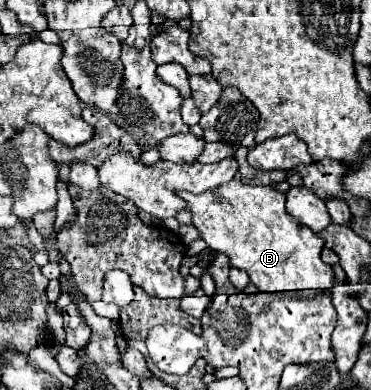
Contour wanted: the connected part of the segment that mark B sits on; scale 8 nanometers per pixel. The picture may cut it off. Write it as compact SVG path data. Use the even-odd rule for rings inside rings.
M232 180L220 186L218 192L180 192L178 196L188 202L192 224L200 230L208 248L226 254L232 268L246 270L258 292L306 292L332 288L336 284L332 266L324 264L320 258L324 248L322 238L290 218L284 192Z

